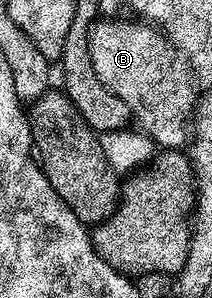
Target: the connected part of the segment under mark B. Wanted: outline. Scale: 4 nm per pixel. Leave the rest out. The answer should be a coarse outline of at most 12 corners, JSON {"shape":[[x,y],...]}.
{"shape":[[146,20],[90,27],[100,84],[155,145],[185,147],[195,76]]}

